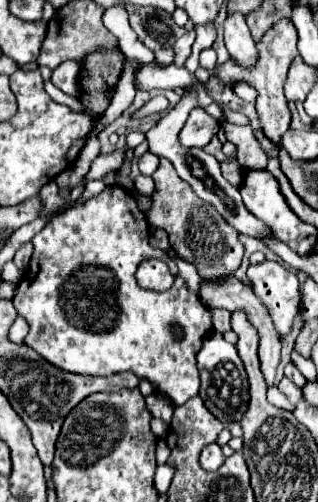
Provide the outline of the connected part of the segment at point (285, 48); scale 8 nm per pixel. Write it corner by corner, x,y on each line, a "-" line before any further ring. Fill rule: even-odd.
280,20
276,22
266,34
264,38
258,42
258,52
260,52
260,60
254,68
240,68
234,60
226,62
220,70
218,70
218,76
220,80
228,82
228,84
236,84
240,80
246,80
248,84
252,84
256,90
258,90
258,96
260,96
260,124
262,124
262,130
264,134
280,148
280,138
282,134
290,128
290,120
292,120
292,114
290,114
290,108
288,108
288,102
286,102
286,96
284,96
284,82
286,82
286,74
288,74
288,68
292,64
292,60
298,56
298,48
296,48
296,42
298,42
298,36
296,36
296,28
290,20

